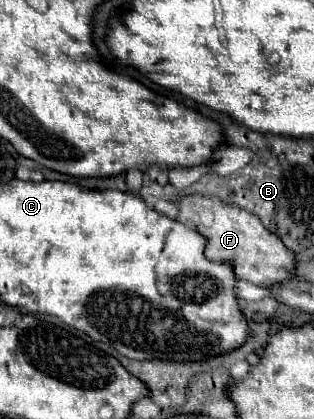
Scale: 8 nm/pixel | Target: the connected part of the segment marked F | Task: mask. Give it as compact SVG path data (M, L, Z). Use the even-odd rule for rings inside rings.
M187 195L179 199L177 209L179 209L177 221L195 223L197 233L207 239L205 245L207 259L231 263L237 279L255 283L259 287L269 287L281 283L283 279L293 277L295 265L293 253L285 249L285 245L269 229L265 229L263 223L253 213L203 195Z

